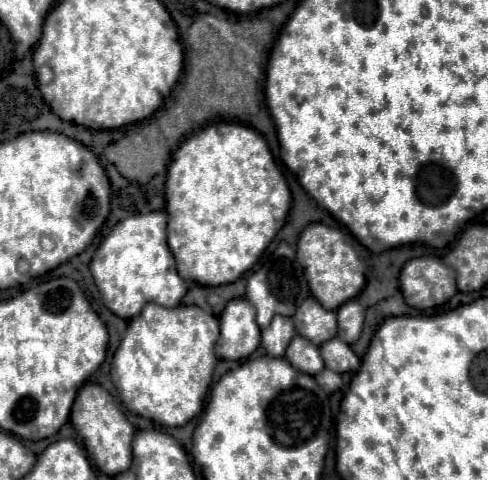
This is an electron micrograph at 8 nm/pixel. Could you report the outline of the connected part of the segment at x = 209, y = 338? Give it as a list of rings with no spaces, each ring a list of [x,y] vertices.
[[[146,304],[142,312],[130,320],[128,332],[122,338],[114,360],[112,360],[112,382],[120,394],[122,404],[148,420],[154,420],[162,426],[184,426],[202,412],[206,392],[212,382],[212,372],[218,362],[214,354],[214,344],[218,340],[218,318],[204,312],[198,306],[176,306],[164,308],[160,304]]]

